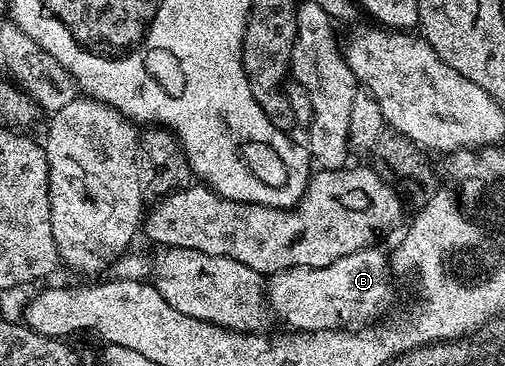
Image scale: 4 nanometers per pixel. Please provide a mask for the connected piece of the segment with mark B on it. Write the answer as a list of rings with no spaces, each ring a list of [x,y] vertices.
[[[377,246],[355,250],[331,266],[288,268],[267,280],[267,299],[274,317],[293,330],[318,332],[331,328],[356,330],[380,321],[393,304],[391,264]]]

